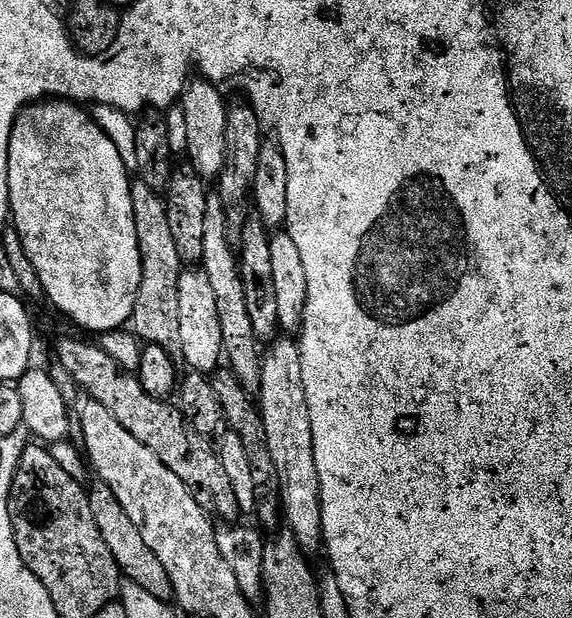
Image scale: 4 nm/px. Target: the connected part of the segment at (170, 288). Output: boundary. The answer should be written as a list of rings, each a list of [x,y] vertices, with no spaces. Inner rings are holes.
[[[135,180],[131,195],[143,263],[132,329],[137,333],[139,341],[160,347],[173,359],[175,365],[182,367],[186,365],[184,347],[180,343],[180,275],[184,262],[180,259],[180,251],[176,251],[176,239],[172,239],[172,230],[168,227],[168,211],[163,194],[148,187],[148,183]]]

